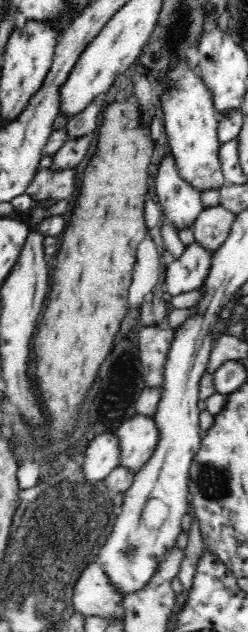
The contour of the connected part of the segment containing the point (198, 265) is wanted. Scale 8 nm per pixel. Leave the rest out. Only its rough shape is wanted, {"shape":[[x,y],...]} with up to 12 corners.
{"shape":[[195,242],[167,259],[167,297],[202,286],[212,256]]}

